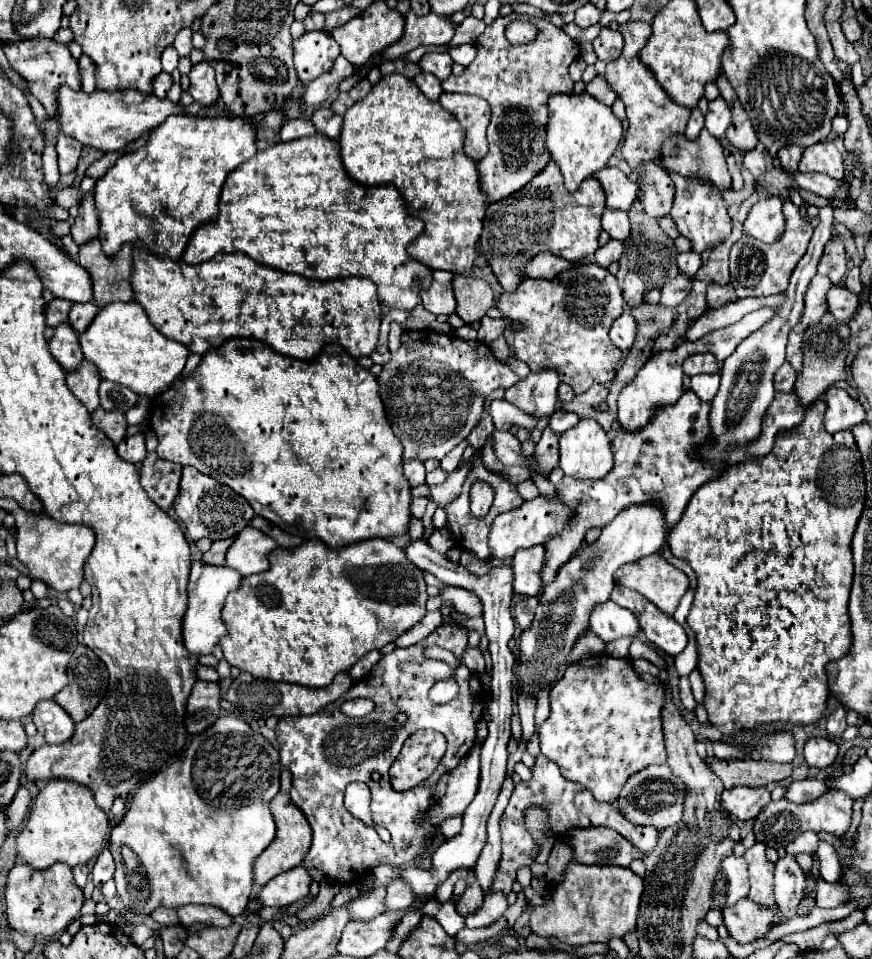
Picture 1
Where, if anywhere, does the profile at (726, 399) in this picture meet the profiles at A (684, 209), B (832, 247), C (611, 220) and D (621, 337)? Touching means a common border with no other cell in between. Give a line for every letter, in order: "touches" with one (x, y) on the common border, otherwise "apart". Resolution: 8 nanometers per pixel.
A: apart
B: touches (822, 253)
C: apart
D: apart

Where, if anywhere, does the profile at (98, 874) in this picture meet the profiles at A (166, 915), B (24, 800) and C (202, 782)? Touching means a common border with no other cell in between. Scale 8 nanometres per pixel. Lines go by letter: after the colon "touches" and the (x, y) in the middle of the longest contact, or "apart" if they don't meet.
A: apart
B: apart
C: touches (113, 860)

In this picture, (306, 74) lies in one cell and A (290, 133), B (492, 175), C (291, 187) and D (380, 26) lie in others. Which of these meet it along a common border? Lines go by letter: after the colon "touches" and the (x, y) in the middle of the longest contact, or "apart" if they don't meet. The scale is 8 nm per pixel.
A: apart
B: apart
C: apart
D: touches (336, 42)

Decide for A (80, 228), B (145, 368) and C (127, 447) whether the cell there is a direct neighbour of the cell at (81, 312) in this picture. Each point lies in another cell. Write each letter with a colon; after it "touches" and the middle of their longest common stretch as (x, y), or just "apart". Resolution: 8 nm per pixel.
A: apart
B: touches (89, 323)
C: apart

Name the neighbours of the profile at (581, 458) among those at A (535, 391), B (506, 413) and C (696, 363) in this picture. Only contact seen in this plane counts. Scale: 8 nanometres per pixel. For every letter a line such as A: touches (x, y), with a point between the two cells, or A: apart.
A: apart
B: apart
C: apart

